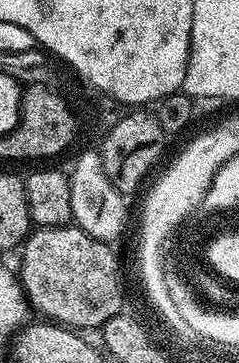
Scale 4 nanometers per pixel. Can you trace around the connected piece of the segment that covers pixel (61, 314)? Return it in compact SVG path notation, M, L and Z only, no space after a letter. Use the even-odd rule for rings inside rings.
M73 224L55 226L49 231L46 238L46 247L42 250L42 242L36 236L31 237L25 243L26 248L26 278L30 281L28 286L28 298L47 314L47 319L58 324L65 324L78 332L86 332L86 329L97 331L111 318L115 317L123 309L122 286L118 283L118 258L114 255L114 249L109 243L101 242L93 238L88 232ZM94 294L106 294L106 302L110 306L102 306L98 298L91 298Z

